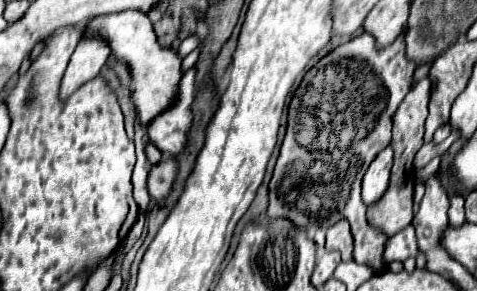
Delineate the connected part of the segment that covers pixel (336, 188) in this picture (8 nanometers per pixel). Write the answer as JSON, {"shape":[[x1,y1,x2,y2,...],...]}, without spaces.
{"shape":[[363,33,335,47,329,55,325,55,315,67,307,71,305,79,291,97,287,133,281,143,273,179,269,181,269,217,285,217,299,225,299,229,307,229,315,223,319,223,321,227,331,227,339,219,347,219,353,235,353,259,361,265,373,267,373,273,383,271,385,263,381,253,385,251,385,241,389,237,381,233,381,229,367,223,367,207,361,201,361,179,373,157,377,157,377,153,391,143,391,119,413,87,415,69,417,63,407,59,405,55,405,33,401,33,385,49,377,47,373,35,369,33]]}

